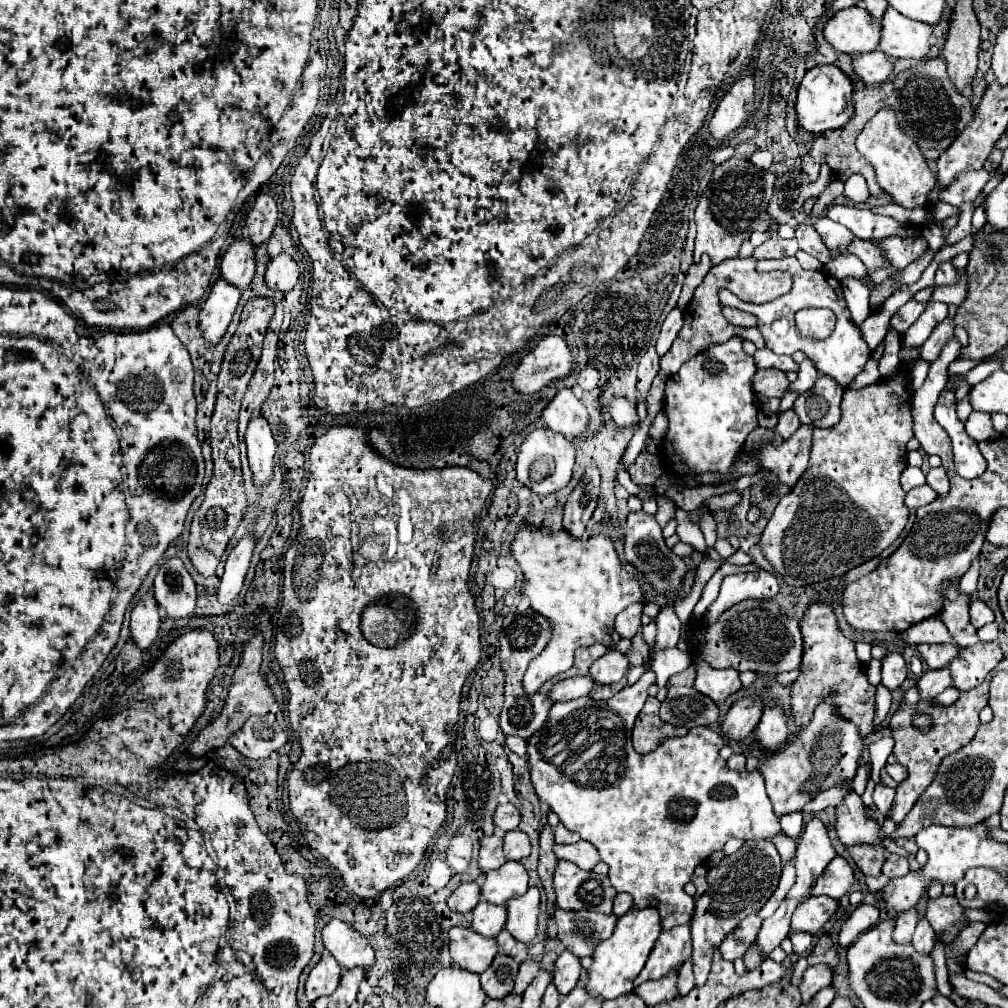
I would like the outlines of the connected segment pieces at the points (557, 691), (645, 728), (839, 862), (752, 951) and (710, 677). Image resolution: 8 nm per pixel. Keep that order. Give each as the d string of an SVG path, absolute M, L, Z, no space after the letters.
M589 676L565 678L565 680L559 680L549 690L549 700L551 702L567 702L567 700L575 700L581 696L589 696L591 688L593 688L593 680Z
M647 698L641 714L637 716L637 722L633 728L633 746L641 754L655 750L655 746L659 746L671 736L687 734L687 728L677 728L677 726L669 726L661 722L659 704L661 702L657 698Z
M835 856L829 866L823 870L821 878L817 880L817 886L813 886L813 896L829 896L839 900L841 896L845 896L849 892L849 888L853 886L855 878L853 878L853 870L849 866L849 862L841 856Z
M751 944L749 946L749 950L745 952L745 966L747 966L747 970L755 970L757 966L761 966L761 954L757 952L757 948Z
M697 660L697 678L695 678L695 688L709 696L713 702L723 702L727 700L731 694L739 692L741 680L739 680L739 672L733 668L723 668L723 670L715 670L711 666L707 666L705 662Z

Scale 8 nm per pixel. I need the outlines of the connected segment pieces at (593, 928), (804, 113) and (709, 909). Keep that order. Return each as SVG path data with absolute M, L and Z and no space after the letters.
M557 910L555 912L557 938L577 958L593 956L595 946L613 934L615 920L617 920L615 914L605 916L591 910L579 910L579 912Z
M815 66L807 70L807 74L803 76L797 88L797 100L795 100L795 112L797 112L799 126L813 134L845 126L849 118L853 116L851 94L853 94L853 82L849 80L849 76L837 70L837 66Z
M771 838L761 840L747 840L743 844L745 850L753 852L737 852L733 856L725 856L723 862L709 868L707 880L709 888L703 896L697 898L695 904L695 916L691 920L691 932L693 932L693 972L697 986L703 986L707 980L707 974L711 970L713 950L725 940L725 936L749 914L759 912L763 904L769 900L773 890L777 888L777 882L781 878L781 860L779 852Z

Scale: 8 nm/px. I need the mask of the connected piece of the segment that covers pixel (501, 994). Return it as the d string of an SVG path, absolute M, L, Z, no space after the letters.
M497 954L493 964L481 974L481 988L489 998L501 1000L513 992L517 970L519 964L513 958L505 954Z

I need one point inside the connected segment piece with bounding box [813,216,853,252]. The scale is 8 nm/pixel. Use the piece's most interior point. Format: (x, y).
(834, 235)

